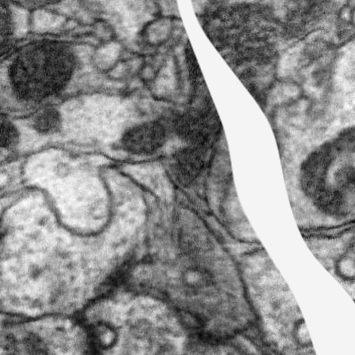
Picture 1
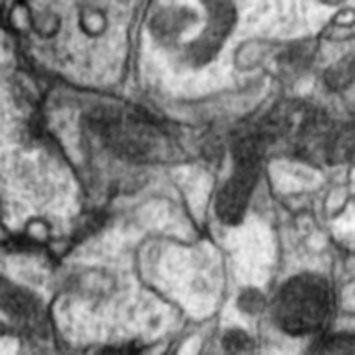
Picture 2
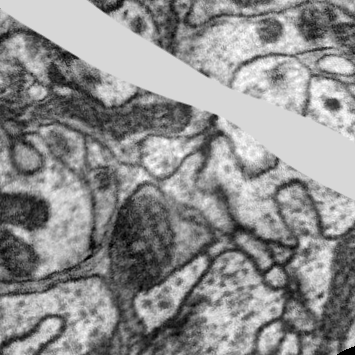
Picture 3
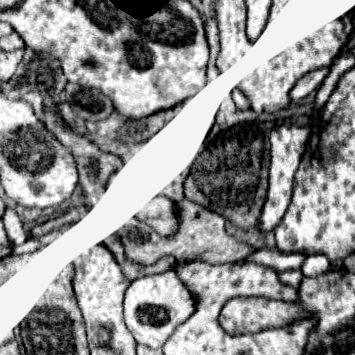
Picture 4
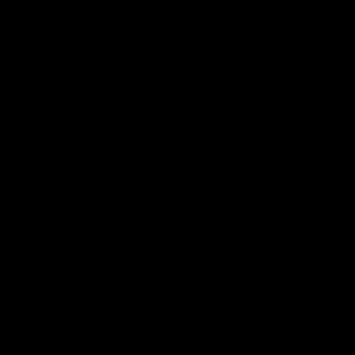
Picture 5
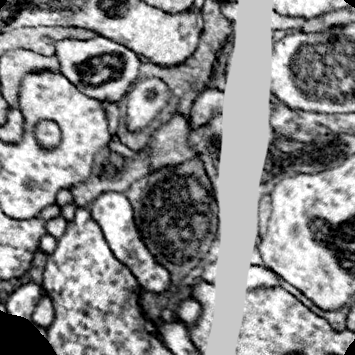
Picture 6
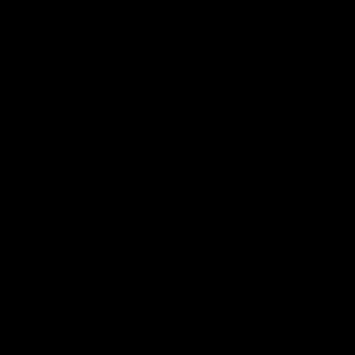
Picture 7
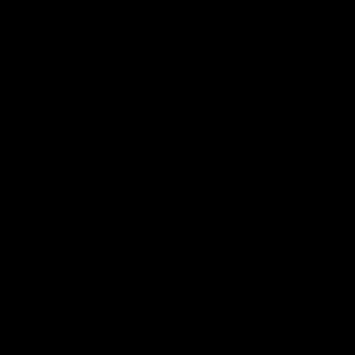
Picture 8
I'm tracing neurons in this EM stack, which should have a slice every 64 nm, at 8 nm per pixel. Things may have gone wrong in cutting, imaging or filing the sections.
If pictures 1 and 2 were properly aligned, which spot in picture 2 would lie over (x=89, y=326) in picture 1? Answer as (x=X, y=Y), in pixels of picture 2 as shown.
(x=45, y=247)

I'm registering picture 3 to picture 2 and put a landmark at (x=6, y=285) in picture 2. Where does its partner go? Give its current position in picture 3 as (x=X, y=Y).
(x=339, y=285)

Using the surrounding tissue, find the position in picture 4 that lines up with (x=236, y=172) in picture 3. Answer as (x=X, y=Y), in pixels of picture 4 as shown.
(x=206, y=274)

